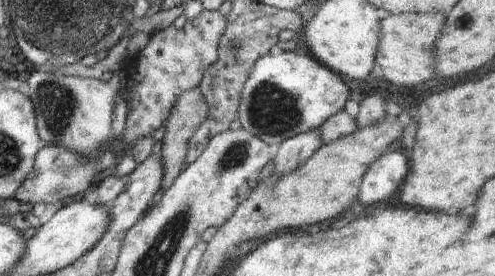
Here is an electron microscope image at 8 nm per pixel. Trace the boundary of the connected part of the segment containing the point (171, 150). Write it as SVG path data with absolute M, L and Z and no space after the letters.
M195 88L179 96L178 102L167 118L162 138L160 164L163 175L159 195L171 187L173 180L181 173L188 141L194 131L205 121L208 105L202 91Z

